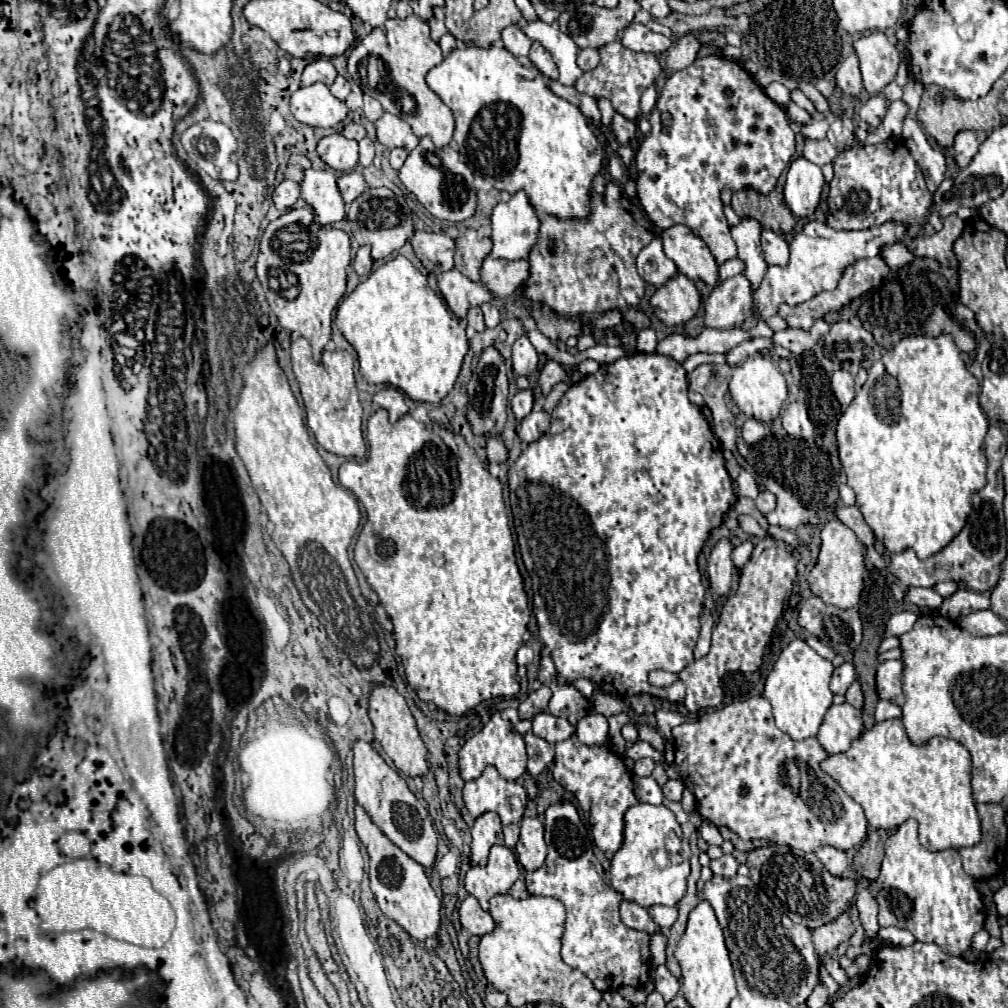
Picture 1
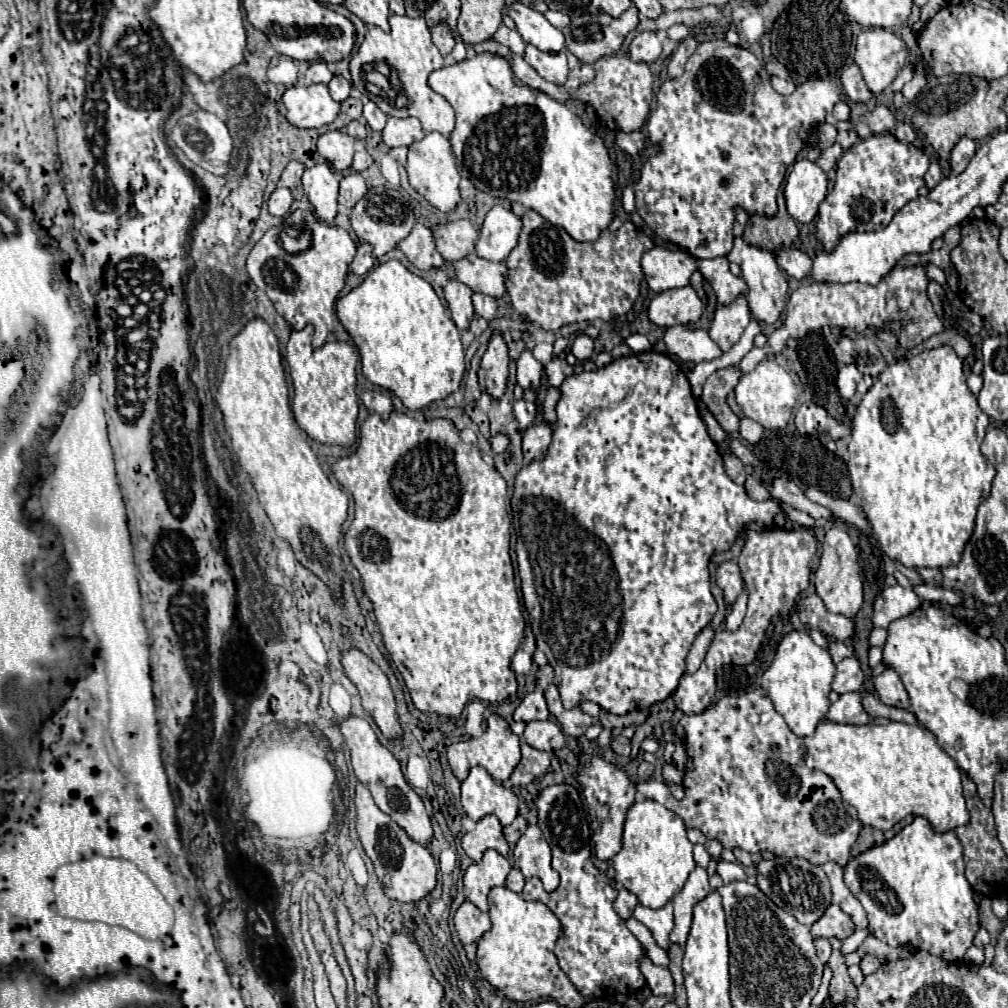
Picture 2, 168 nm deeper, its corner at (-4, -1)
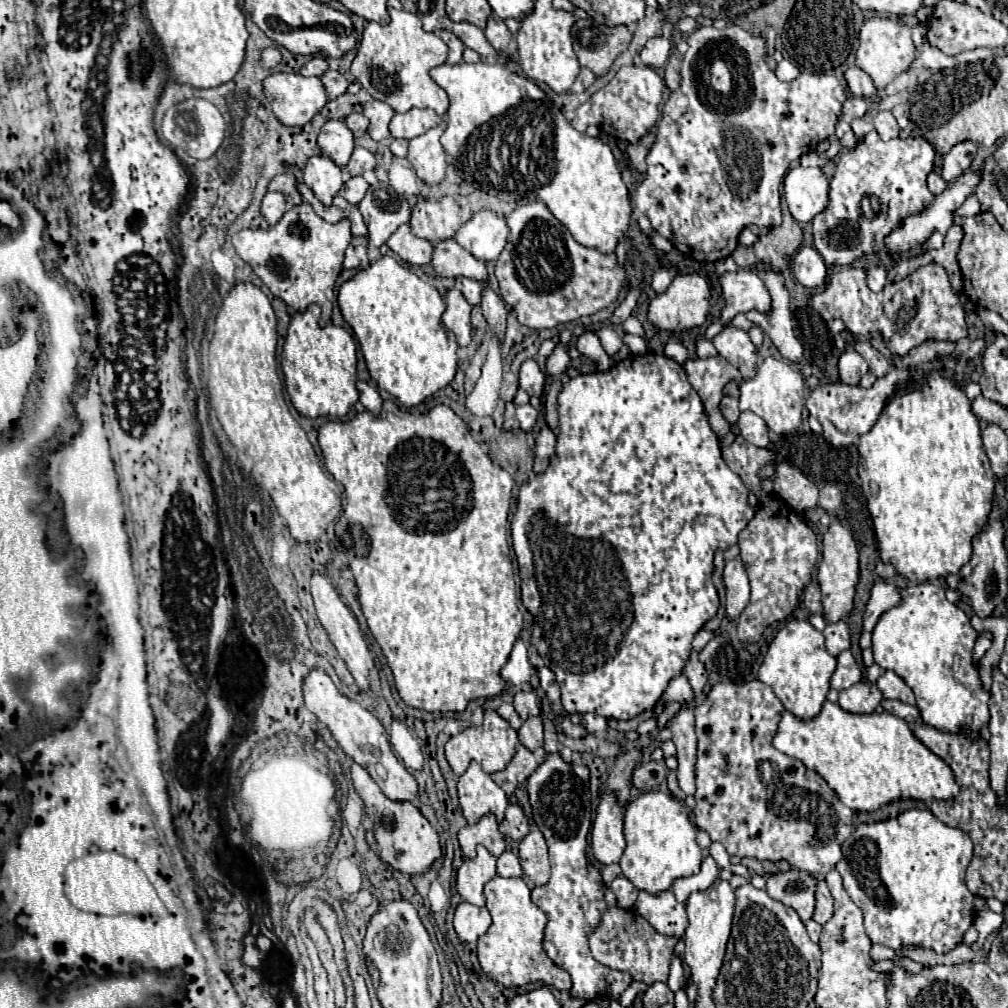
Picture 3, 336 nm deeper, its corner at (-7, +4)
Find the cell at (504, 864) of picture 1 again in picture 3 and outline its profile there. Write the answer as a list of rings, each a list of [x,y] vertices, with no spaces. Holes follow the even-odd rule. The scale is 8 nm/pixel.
[[[479,845],[477,857],[465,859],[461,869],[457,871],[457,891],[465,901],[481,907],[485,905],[483,887],[495,875],[497,875],[497,857],[489,853],[483,845]]]

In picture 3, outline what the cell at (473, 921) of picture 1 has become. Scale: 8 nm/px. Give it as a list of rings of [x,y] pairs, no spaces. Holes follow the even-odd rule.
[[[467,901],[459,903],[453,919],[455,931],[461,941],[465,943],[475,943],[491,925],[491,915],[487,907],[477,907]]]

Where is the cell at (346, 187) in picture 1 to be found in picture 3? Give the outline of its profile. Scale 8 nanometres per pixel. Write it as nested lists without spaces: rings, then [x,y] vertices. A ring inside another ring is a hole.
[[[357,175],[357,177],[351,177],[351,179],[345,181],[345,185],[343,185],[343,189],[339,191],[339,195],[341,195],[343,199],[347,199],[349,203],[357,205],[357,203],[365,197],[367,187],[369,187],[367,181],[365,181],[361,175]]]

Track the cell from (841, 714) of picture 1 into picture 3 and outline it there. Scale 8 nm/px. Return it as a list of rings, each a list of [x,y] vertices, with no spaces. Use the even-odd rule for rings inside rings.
[[[859,681],[851,689],[839,693],[839,705],[849,713],[873,713],[881,699],[881,691],[865,681]]]

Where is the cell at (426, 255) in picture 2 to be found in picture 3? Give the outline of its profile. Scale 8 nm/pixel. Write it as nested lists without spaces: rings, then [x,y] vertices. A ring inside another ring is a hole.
[[[401,225],[387,241],[387,245],[407,263],[411,265],[427,265],[431,263],[433,245],[429,241],[423,241],[413,235],[411,225]]]

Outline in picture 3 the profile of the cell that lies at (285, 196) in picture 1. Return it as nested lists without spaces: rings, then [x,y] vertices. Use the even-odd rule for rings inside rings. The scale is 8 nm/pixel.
[[[269,191],[261,203],[261,213],[263,217],[275,225],[287,211],[287,203],[285,203],[285,195],[279,191]]]

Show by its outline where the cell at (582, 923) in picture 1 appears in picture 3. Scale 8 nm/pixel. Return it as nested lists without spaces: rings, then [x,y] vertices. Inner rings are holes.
[[[559,755],[543,759],[539,769],[527,781],[529,803],[533,809],[533,821],[545,835],[549,845],[551,879],[541,887],[533,887],[533,901],[547,913],[549,923],[545,929],[545,953],[563,967],[571,979],[571,997],[595,999],[603,987],[611,987],[611,997],[619,997],[633,977],[627,971],[611,971],[593,959],[589,949],[589,935],[599,927],[605,911],[605,891],[609,883],[603,881],[599,869],[587,861],[587,833],[591,827],[591,793],[589,793],[589,769],[565,763]],[[613,979],[613,983],[607,981]]]

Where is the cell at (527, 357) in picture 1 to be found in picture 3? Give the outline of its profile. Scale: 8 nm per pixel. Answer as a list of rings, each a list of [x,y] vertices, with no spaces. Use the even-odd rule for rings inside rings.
[[[535,359],[523,361],[523,365],[519,369],[519,387],[525,389],[529,395],[541,397],[543,385],[545,385],[545,373],[537,365],[537,361]]]

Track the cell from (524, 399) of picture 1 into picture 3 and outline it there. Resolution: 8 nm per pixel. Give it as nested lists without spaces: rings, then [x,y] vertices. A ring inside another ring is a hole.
[[[531,403],[519,405],[515,417],[517,417],[517,421],[519,421],[519,425],[521,425],[523,431],[531,431],[531,427],[533,427],[535,421],[537,421],[537,409],[533,409]]]

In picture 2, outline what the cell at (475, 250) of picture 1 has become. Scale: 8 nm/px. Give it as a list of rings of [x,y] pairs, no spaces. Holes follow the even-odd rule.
[[[466,218],[438,224],[432,228],[432,234],[434,234],[436,250],[444,256],[444,260],[452,260],[452,262],[472,254],[474,244],[478,240],[478,230]]]

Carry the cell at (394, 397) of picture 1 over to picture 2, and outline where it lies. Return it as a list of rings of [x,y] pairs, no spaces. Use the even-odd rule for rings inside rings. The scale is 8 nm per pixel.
[[[364,390],[360,394],[360,400],[362,404],[370,410],[370,412],[376,412],[380,414],[382,418],[388,418],[388,414],[392,412],[392,402],[388,396],[384,394],[378,394],[378,392],[372,392],[372,390]]]

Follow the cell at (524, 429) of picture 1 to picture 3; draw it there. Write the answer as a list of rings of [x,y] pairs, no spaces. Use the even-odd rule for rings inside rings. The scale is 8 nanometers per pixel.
[[[545,425],[535,437],[535,473],[543,473],[547,469],[551,455],[555,453],[555,433]]]

